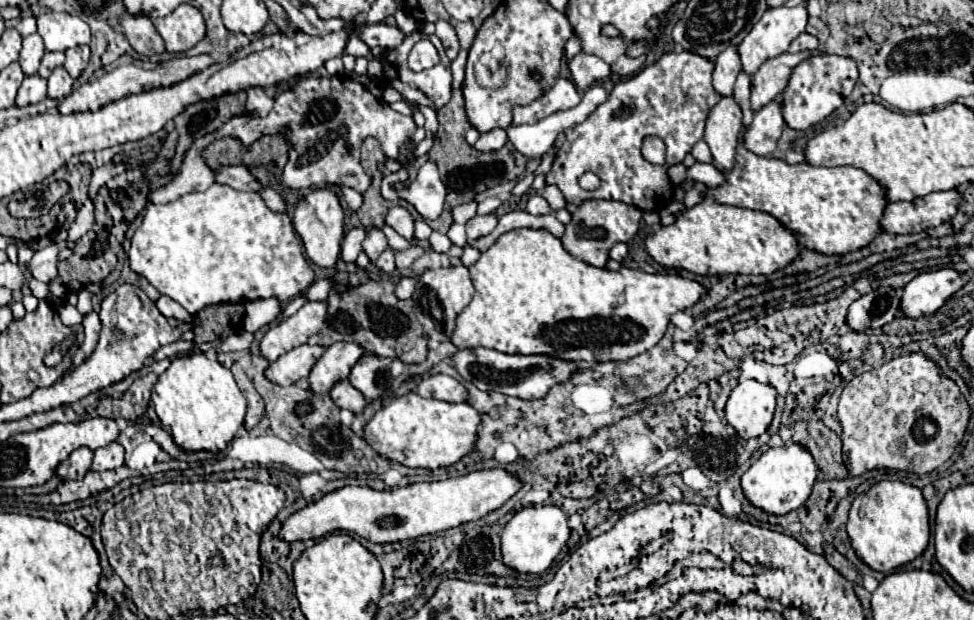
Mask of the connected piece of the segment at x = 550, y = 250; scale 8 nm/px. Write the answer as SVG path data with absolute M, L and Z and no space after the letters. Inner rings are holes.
M518 228L502 234L480 260L470 266L470 278L476 294L472 302L458 314L450 342L464 348L492 348L504 354L544 354L566 362L588 364L630 360L654 344L666 332L670 316L698 302L706 292L698 282L678 274L646 274L640 270L620 268L616 272L590 266L568 254L562 242L546 230Z

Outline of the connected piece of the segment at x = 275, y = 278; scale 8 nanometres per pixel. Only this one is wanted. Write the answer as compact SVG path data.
M212 184L206 192L184 194L168 204L150 204L130 246L130 268L148 278L162 294L178 302L190 316L212 304L246 304L256 298L288 302L302 296L314 282L301 241L286 212L274 212L262 200L262 192L238 192L224 184Z

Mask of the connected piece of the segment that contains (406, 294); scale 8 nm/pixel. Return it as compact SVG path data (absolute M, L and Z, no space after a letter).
M400 278L398 286L396 286L396 296L400 300L408 300L414 292L414 282L416 282L416 278Z

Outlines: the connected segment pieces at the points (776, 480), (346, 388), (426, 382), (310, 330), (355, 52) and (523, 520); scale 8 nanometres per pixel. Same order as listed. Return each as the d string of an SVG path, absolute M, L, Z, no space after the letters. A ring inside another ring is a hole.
M792 442L786 446L766 450L742 476L744 496L758 508L770 514L786 514L790 510L800 508L808 496L812 494L812 486L818 478L818 464L814 462L808 448Z
M348 380L336 382L334 388L330 390L330 396L336 402L336 406L346 408L346 410L350 410L354 414L362 412L362 408L366 406L366 398L362 396L362 392L356 390Z
M434 374L434 376L422 378L418 382L416 392L424 398L436 398L444 402L464 402L466 400L464 386L446 374Z
M308 302L294 316L272 326L260 340L260 354L268 362L276 362L282 354L308 342L326 320L326 302Z
M352 34L350 36L350 40L348 40L348 44L346 44L346 50L344 50L346 54L352 54L352 56L366 56L368 52L370 52L370 48L366 46L366 42L362 42L362 38L356 34Z
M554 504L548 506L528 506L514 514L514 518L506 524L502 532L502 560L506 566L524 572L524 574L538 574L544 572L558 552L568 542L570 528L568 516Z

